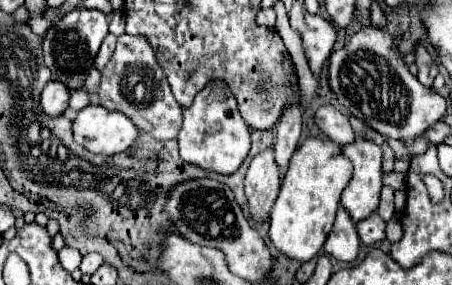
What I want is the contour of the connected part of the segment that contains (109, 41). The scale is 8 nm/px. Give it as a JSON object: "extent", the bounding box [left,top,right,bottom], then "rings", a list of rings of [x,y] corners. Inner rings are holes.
{"extent":[96,33,116,71],"rings":[[[108,33],[108,37],[102,41],[100,45],[100,51],[98,51],[98,57],[96,57],[96,67],[102,71],[104,65],[108,63],[108,59],[112,57],[112,51],[116,47],[116,37],[112,33]]]}

